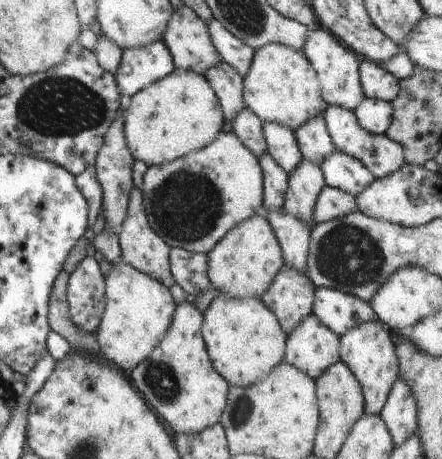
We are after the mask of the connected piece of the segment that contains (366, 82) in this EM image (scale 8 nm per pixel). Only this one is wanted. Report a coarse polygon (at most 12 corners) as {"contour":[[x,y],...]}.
{"contour":[[361,60],[364,96],[391,102],[398,80],[380,64]]}

